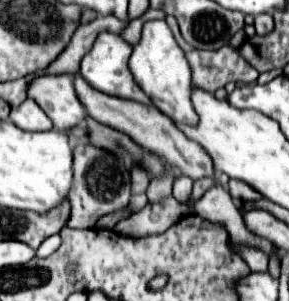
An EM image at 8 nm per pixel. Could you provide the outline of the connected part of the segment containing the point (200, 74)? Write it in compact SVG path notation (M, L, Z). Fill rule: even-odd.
M225 46L219 50L191 50L187 60L193 68L193 84L201 90L215 92L227 82L255 82L259 72L241 58L239 50Z

